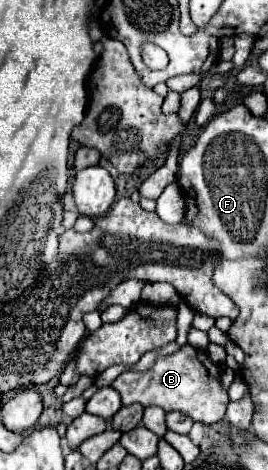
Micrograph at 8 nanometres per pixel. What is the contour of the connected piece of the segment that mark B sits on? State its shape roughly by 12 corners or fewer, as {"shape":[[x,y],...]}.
{"shape":[[186,344],[150,370],[126,370],[122,404],[226,414],[220,366]]}

